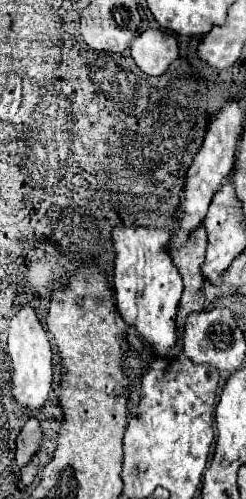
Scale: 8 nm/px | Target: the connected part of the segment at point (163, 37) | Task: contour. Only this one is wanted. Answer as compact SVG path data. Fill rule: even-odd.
M160 29L142 31L134 39L130 51L136 65L146 75L162 75L168 69L168 65L180 55L176 37Z

